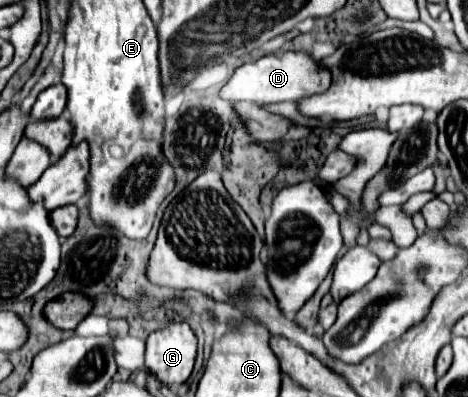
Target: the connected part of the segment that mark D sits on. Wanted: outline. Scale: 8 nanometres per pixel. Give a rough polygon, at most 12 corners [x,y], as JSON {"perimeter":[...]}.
{"perimeter":[[307,52],[243,64],[221,98],[259,106],[331,86]]}

